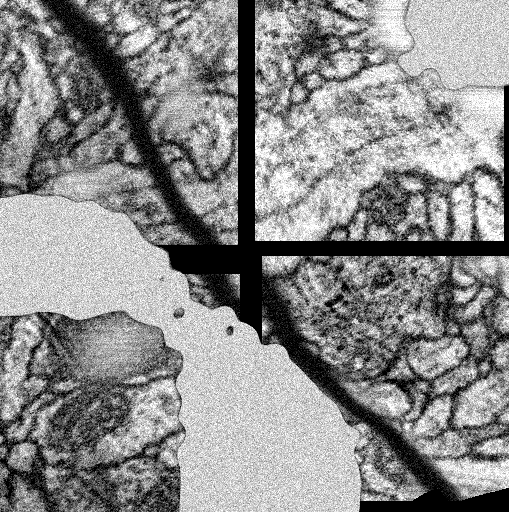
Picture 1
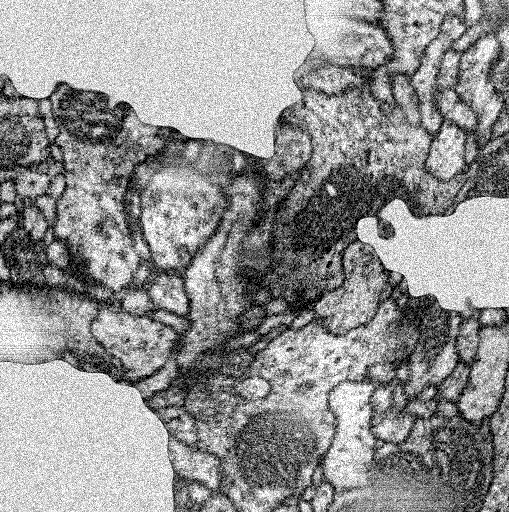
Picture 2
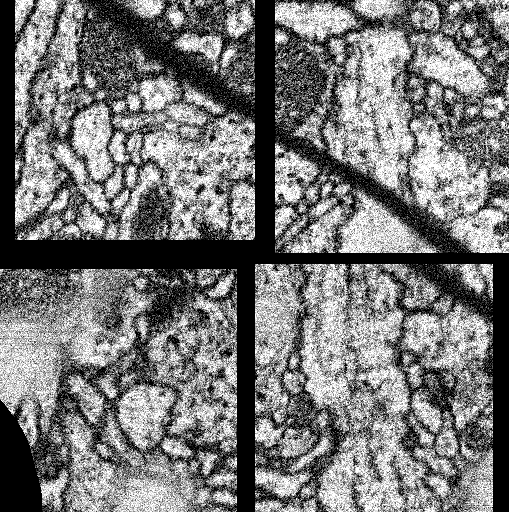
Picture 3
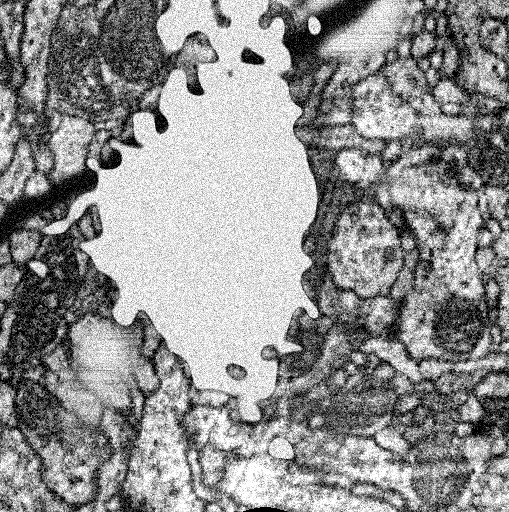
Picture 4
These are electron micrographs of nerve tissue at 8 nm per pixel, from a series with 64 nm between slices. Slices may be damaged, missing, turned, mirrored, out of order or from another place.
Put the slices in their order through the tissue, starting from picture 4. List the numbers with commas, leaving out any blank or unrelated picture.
4, 2, 3, 1

